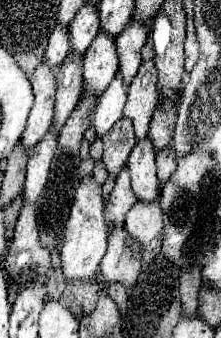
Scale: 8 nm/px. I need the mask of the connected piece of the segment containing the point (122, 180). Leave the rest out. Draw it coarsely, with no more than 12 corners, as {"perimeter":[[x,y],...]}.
{"perimeter":[[128,166],[116,178],[106,222],[124,224],[124,216],[134,206]]}

